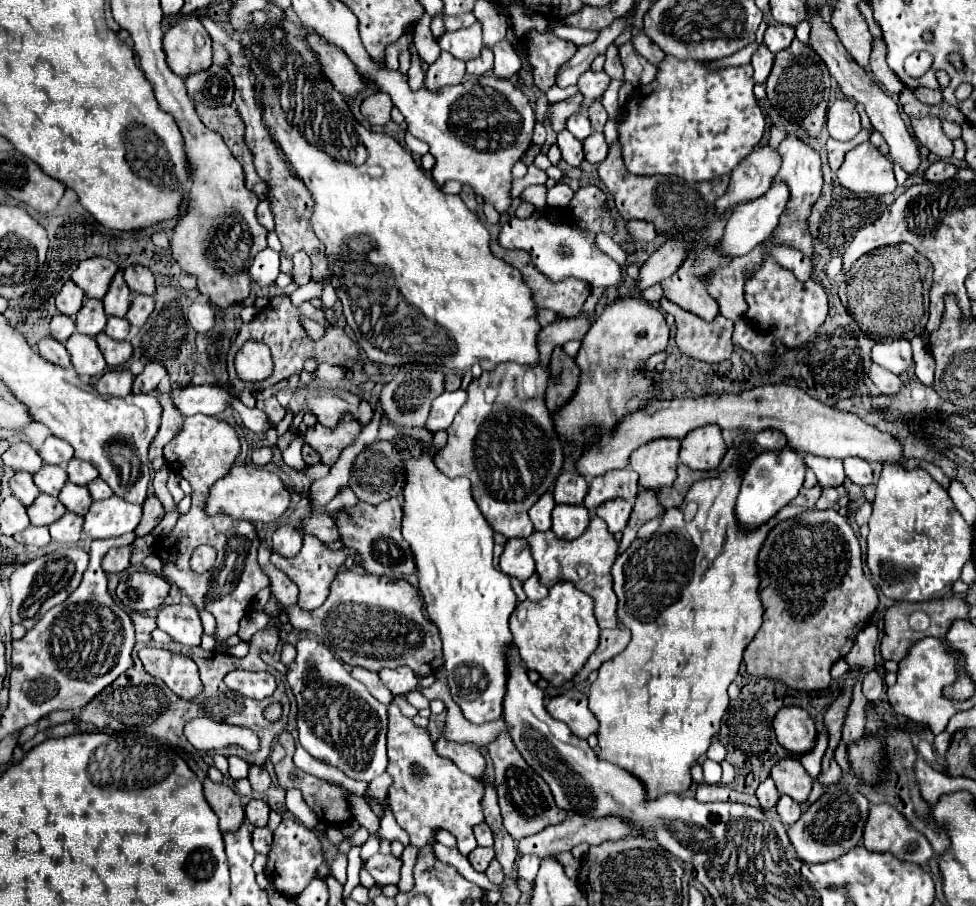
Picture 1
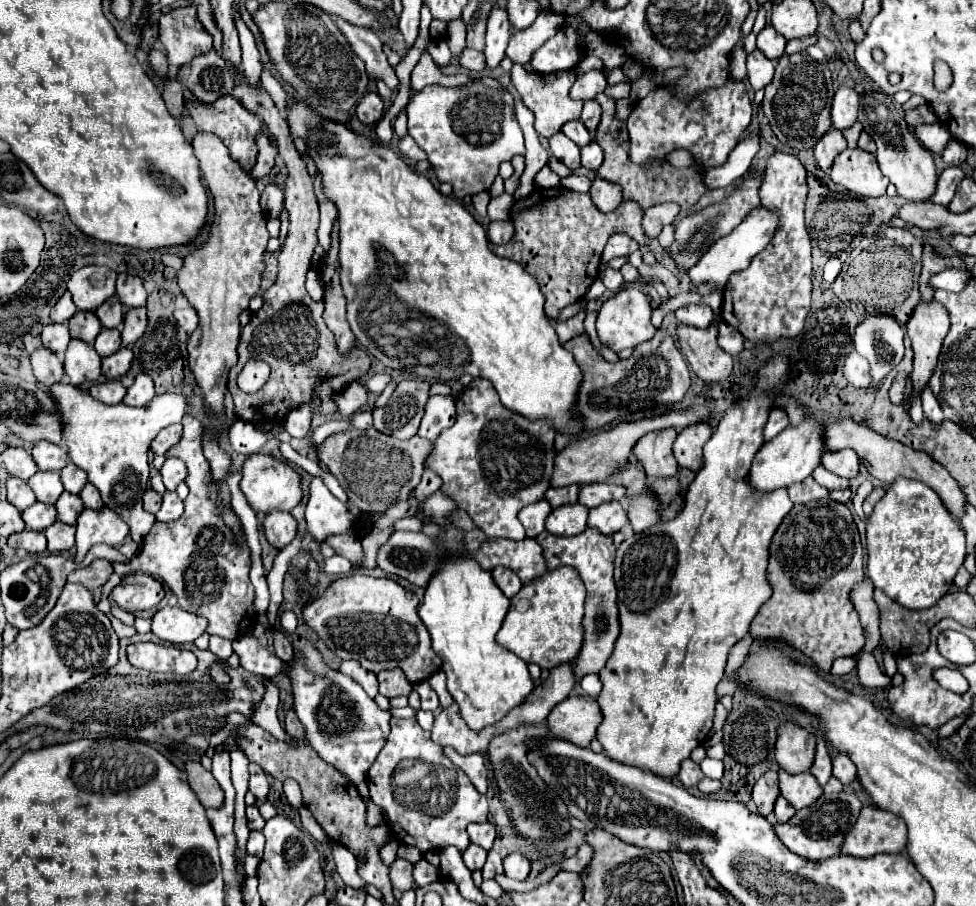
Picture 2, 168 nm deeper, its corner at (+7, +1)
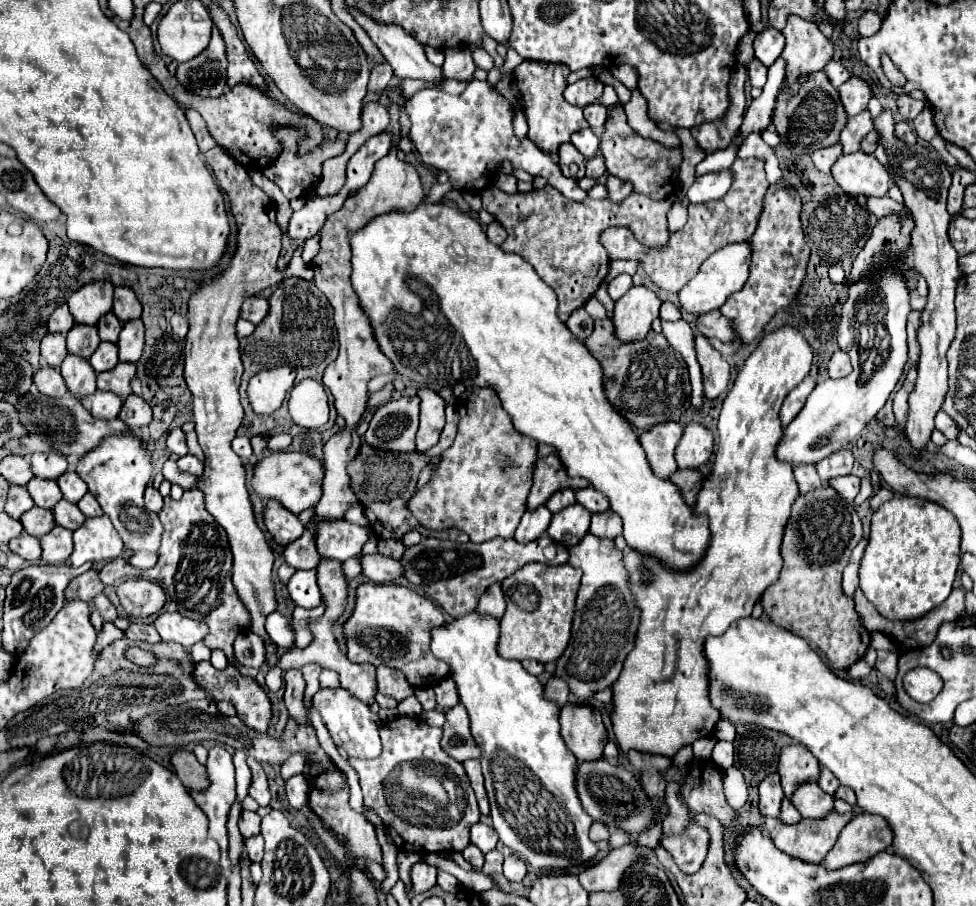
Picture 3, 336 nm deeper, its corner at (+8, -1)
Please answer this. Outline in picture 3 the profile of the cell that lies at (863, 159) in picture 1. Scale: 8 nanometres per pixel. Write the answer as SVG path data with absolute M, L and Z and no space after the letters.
M864 151L840 155L832 167L832 177L850 195L884 197L890 189L886 167L874 155Z

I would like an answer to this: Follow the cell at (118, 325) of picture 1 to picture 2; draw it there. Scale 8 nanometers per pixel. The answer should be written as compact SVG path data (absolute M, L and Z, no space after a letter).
M101 329L93 347L95 347L99 357L109 357L111 353L117 353L117 349L121 349L119 331L117 329Z

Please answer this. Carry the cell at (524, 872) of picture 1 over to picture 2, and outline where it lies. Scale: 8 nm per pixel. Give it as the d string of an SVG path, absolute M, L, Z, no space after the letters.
M511 853L503 859L503 865L505 865L505 875L511 877L511 879L527 879L529 871L531 871L531 863L527 857L523 857L521 853Z

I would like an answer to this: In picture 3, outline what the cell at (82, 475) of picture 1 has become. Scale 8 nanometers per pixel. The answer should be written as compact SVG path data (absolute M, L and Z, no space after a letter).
M68 469L66 473L62 473L62 475L58 477L58 485L60 485L62 493L64 493L64 499L70 501L70 503L78 503L78 501L84 497L84 493L88 491L88 489L86 489L86 483L84 483L84 481L78 477L78 473L72 471L72 469Z

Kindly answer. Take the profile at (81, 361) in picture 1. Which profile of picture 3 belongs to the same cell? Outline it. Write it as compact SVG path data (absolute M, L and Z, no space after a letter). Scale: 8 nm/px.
M68 355L62 363L62 377L66 381L68 391L72 393L90 395L92 391L96 391L96 371L84 357Z

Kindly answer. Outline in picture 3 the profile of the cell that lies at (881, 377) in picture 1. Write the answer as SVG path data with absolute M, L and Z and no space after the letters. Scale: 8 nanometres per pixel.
M836 351L828 363L828 375L832 379L840 379L840 377L846 377L850 371L852 371L852 363L848 359L848 353Z

